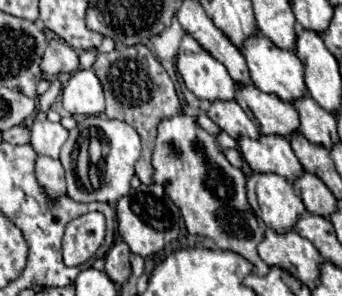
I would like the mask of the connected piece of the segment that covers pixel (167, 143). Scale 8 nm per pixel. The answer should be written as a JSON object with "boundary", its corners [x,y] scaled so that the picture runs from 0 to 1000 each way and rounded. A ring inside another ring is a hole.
{"boundary":[[[520,382],[462,422],[462,463],[444,524],[450,611],[491,639],[515,679],[556,787],[620,801],[655,848],[684,848],[737,882],[743,922],[772,936],[789,902],[760,875],[749,834],[772,807],[772,753],[737,720],[719,672],[719,598],[696,564],[678,564],[649,524],[614,449],[573,422],[573,395]]]}

